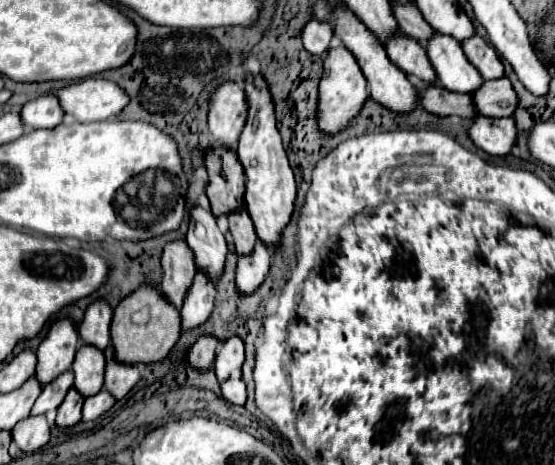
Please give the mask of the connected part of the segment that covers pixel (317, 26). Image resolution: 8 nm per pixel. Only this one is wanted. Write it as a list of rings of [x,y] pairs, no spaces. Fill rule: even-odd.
[[[310,21],[302,31],[304,47],[314,55],[324,55],[330,49],[330,39],[332,25],[328,25],[328,21]]]

